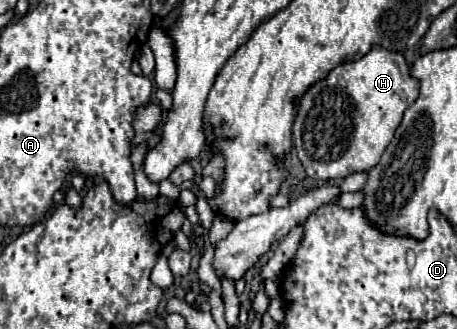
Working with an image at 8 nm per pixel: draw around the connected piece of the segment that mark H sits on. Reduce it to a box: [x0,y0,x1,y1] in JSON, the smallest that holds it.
[292,46,418,180]

